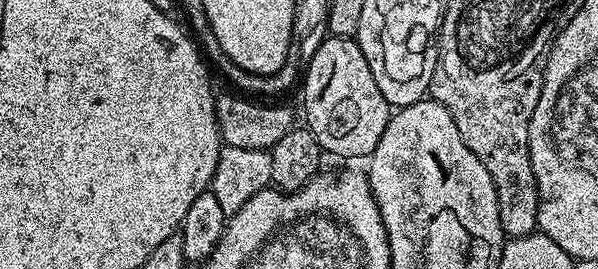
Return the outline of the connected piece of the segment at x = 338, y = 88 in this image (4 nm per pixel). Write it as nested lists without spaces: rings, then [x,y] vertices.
[[[329,36],[318,46],[313,52],[313,57],[308,57],[307,67],[303,72],[303,84],[305,80],[305,120],[308,130],[311,134],[315,134],[315,138],[319,142],[322,153],[333,156],[361,156],[368,158],[375,150],[375,146],[379,146],[379,138],[383,138],[383,130],[387,130],[387,122],[391,115],[391,106],[383,98],[383,94],[379,90],[379,86],[375,86],[375,74],[371,74],[371,66],[367,66],[367,58],[363,58],[363,50],[357,44],[356,39],[346,38],[343,36]]]

